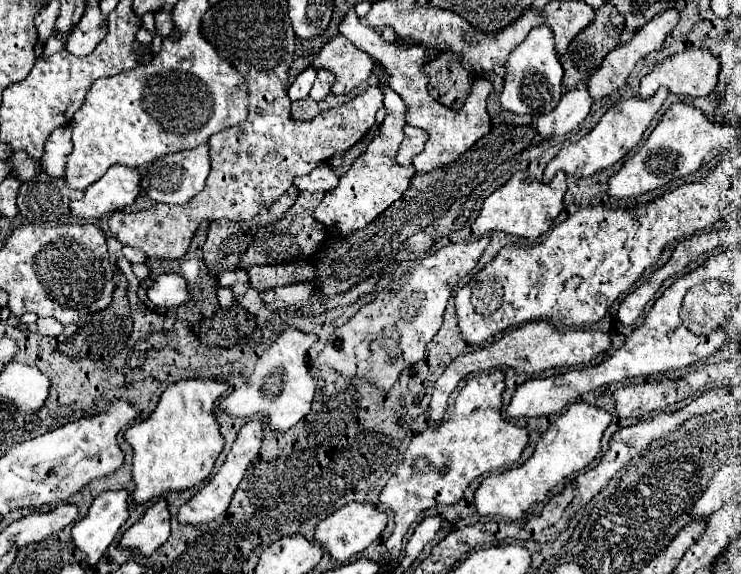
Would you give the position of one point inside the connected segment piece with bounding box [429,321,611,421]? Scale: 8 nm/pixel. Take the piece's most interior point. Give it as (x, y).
(535, 347)

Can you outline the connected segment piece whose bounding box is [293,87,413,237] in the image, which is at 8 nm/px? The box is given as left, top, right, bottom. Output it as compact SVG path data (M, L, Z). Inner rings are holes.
M381 87L381 91L385 95L385 109L387 109L387 117L381 125L381 135L369 143L365 153L351 165L351 169L341 179L337 179L337 175L331 171L329 163L321 163L321 167L317 167L317 171L311 171L309 175L295 179L295 183L293 183L297 187L297 191L327 193L323 197L323 201L319 203L319 207L315 209L315 219L325 223L329 237L341 237L351 231L363 229L367 223L371 223L375 217L379 217L387 207L391 207L397 199L401 199L401 195L407 191L409 181L413 177L413 173L409 175L409 167L401 167L395 161L397 149L403 141L405 103L391 87Z

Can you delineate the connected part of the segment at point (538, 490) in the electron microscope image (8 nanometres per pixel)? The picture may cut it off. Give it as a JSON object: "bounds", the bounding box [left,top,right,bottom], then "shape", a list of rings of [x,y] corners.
{"bounds":[475,403,611,521],"shape":[[[573,403],[539,437],[529,461],[515,469],[511,467],[503,473],[493,473],[487,479],[483,479],[481,487],[475,491],[477,513],[505,521],[519,521],[531,505],[545,501],[545,497],[557,483],[561,483],[565,477],[573,473],[583,471],[597,457],[597,453],[601,451],[603,431],[609,423],[611,415],[605,409],[587,403]]]}

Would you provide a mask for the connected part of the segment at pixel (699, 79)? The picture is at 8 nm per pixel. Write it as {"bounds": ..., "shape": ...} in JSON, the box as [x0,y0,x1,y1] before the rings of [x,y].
{"bounds":[639,49,719,99],"shape":[[[689,49],[689,51],[683,51],[679,55],[673,55],[673,57],[665,59],[649,75],[645,75],[643,81],[641,81],[639,97],[641,99],[651,99],[659,87],[665,87],[669,93],[673,93],[673,95],[677,95],[681,99],[683,97],[693,97],[693,99],[707,97],[709,93],[715,91],[717,73],[719,73],[719,63],[709,51],[705,51],[705,49]]]}

